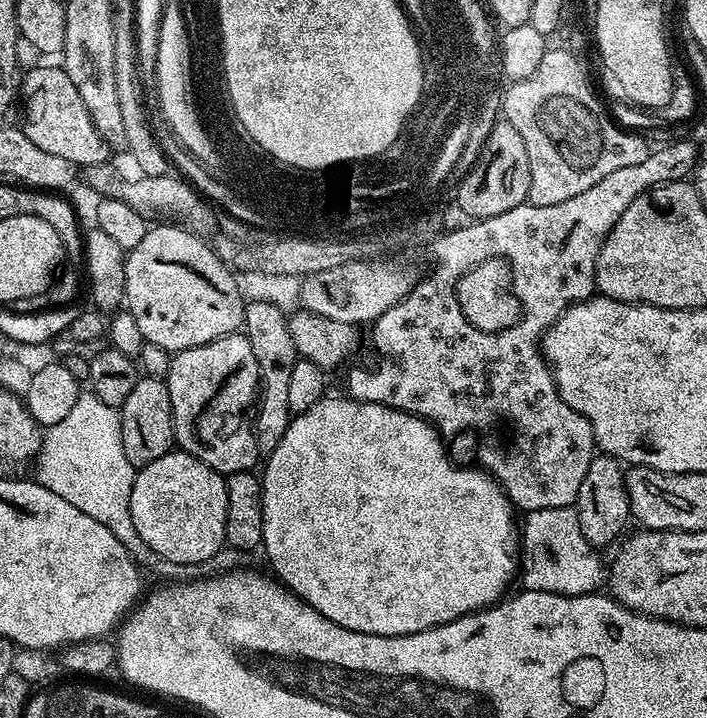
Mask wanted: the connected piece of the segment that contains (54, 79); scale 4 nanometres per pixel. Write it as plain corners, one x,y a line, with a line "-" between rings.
63,67
56,68
32,68
24,76
24,81
19,81
18,92
24,95
24,121
22,127
26,138
34,142
34,146
47,150
50,154
58,154
58,158
66,158
66,162
77,166
87,166
89,164
103,164
109,159
109,145
104,143
104,139
94,130
94,122
90,122
90,114
86,110
86,102
78,95
78,90
74,87
74,82
65,74

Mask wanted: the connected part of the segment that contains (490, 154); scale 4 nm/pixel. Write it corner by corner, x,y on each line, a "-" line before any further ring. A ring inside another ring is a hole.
496,123
484,145
486,151
480,168
455,189
457,206
473,221
514,210
514,206
527,201
530,190
530,158
526,158
526,142
522,142
522,134
518,134
514,126

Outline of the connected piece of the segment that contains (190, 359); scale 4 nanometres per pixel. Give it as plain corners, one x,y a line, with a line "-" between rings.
243,334
223,336
209,344
187,348
173,355
166,383
170,390
175,443
183,451
200,460
200,454
194,454
194,450
190,450
196,446
196,442
194,442
196,414
202,414
200,410
206,404
208,394
214,394
214,390
218,390
218,388
220,388
220,392
244,394
244,390
240,390
240,384
236,384
234,380
242,380
242,376
254,376
254,372
260,372
258,362
253,362
252,357
254,357
254,350
250,350
250,342

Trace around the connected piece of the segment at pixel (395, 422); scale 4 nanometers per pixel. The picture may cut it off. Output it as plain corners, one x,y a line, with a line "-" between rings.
325,398
310,406
310,410
293,415
286,434
282,434
282,442
278,442
276,449
266,457
265,464
268,465
262,471
262,552
268,555
273,568
271,571
278,577
279,583
305,600
314,610
318,610
318,614
330,618
330,622
346,630
375,636
414,634
427,628
436,628
439,624
454,622
481,608
490,608
500,603
509,591
507,588
512,575
515,577
518,572
518,518
516,522
517,513
495,476
479,467
461,466
449,459
446,450
444,454
446,444
440,433
421,416
385,404
343,399

